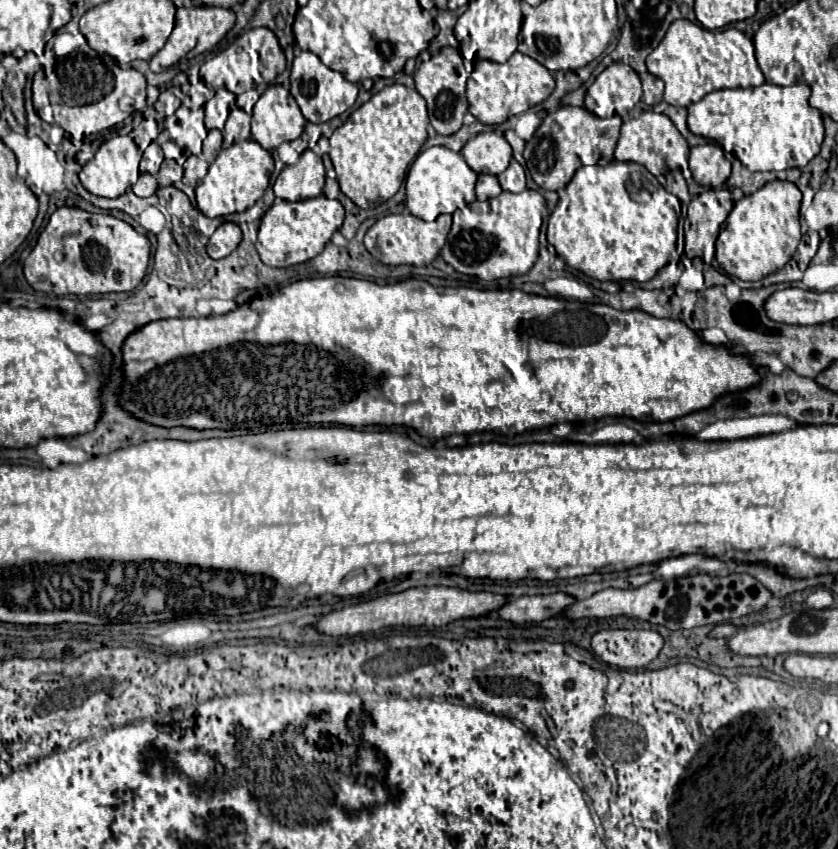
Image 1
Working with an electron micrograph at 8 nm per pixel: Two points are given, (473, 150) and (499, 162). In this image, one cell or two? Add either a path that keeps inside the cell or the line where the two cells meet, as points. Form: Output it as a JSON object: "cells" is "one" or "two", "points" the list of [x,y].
{"cells":"one","points":[[494,157]]}

